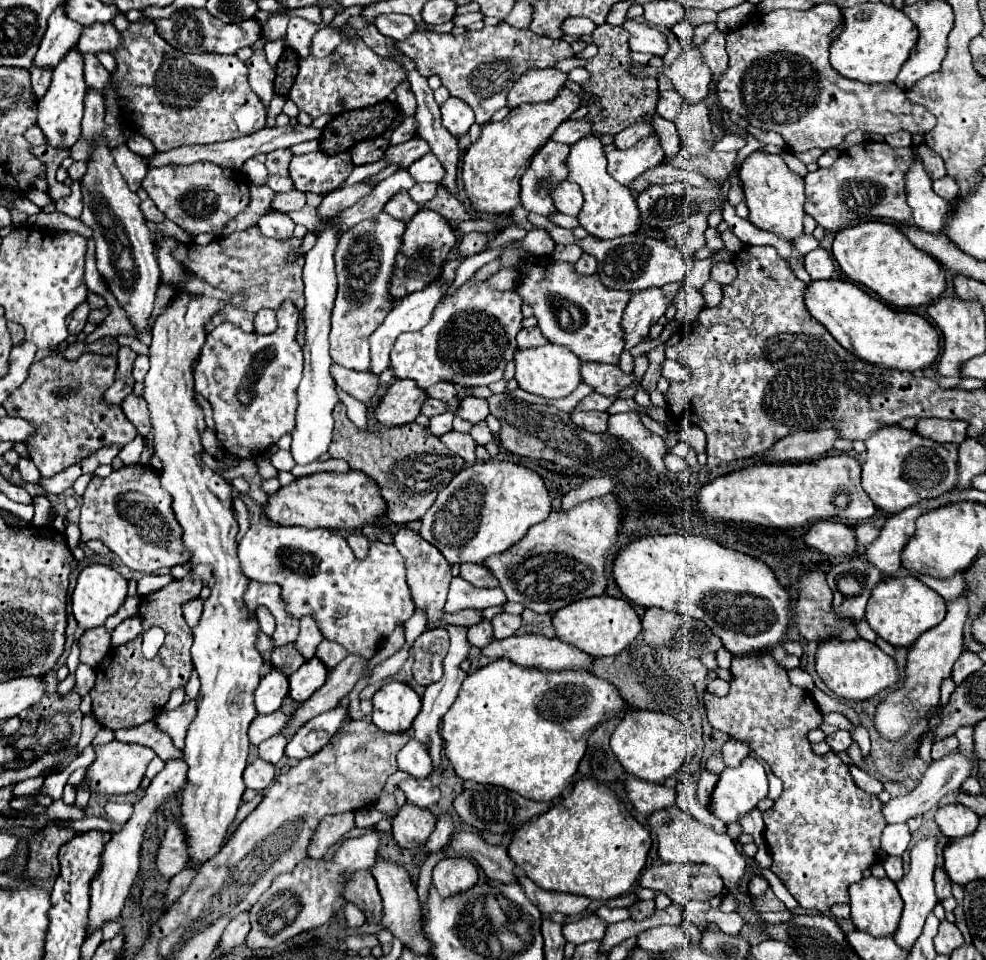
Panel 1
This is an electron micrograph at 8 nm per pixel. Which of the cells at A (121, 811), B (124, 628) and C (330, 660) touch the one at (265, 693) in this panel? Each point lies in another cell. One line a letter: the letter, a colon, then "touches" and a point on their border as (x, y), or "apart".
A: apart
B: apart
C: apart

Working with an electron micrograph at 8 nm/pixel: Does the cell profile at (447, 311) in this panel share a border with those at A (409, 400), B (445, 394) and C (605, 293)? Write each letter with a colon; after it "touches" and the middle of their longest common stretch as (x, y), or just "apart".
A: touches (411, 380)
B: touches (442, 381)
C: touches (519, 295)

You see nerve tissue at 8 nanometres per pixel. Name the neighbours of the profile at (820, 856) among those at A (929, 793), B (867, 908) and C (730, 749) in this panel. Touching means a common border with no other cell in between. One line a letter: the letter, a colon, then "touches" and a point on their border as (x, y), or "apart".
A: touches (882, 814)
B: touches (848, 888)
C: touches (742, 741)

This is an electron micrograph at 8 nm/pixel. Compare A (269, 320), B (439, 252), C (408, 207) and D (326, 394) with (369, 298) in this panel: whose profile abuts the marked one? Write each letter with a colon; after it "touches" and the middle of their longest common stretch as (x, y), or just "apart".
A: apart
B: touches (395, 264)
C: touches (394, 217)
D: touches (334, 299)

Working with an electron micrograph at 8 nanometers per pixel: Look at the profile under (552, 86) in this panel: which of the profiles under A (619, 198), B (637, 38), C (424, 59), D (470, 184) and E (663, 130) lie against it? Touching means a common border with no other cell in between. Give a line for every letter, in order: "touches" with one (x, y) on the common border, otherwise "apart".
A: apart
B: apart
C: touches (521, 77)
D: touches (539, 102)
E: apart

